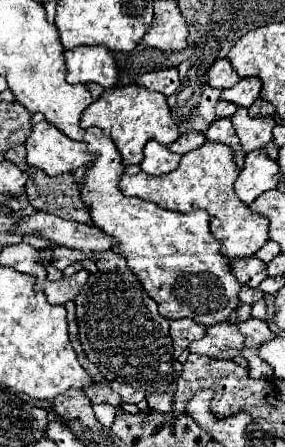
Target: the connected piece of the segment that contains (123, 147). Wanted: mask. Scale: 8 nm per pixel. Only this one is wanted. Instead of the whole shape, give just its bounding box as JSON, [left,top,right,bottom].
[81,84,179,164]

